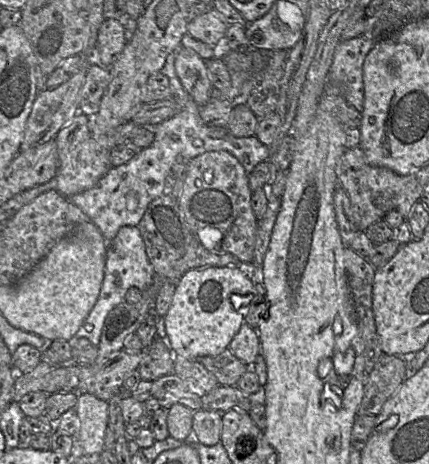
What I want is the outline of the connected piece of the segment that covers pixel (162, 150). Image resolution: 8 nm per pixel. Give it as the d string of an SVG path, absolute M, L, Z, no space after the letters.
M174 52L167 56L161 73L169 78L173 98L181 105L181 111L155 126L151 146L139 151L128 163L111 168L93 188L68 198L97 226L107 245L123 226L138 227L151 202L164 195L165 182L175 162L188 163L206 152L225 151L237 159L249 176L257 164L269 159L269 147L255 135L236 138L227 128L208 126L203 122L200 107L185 91L176 74L175 57Z

